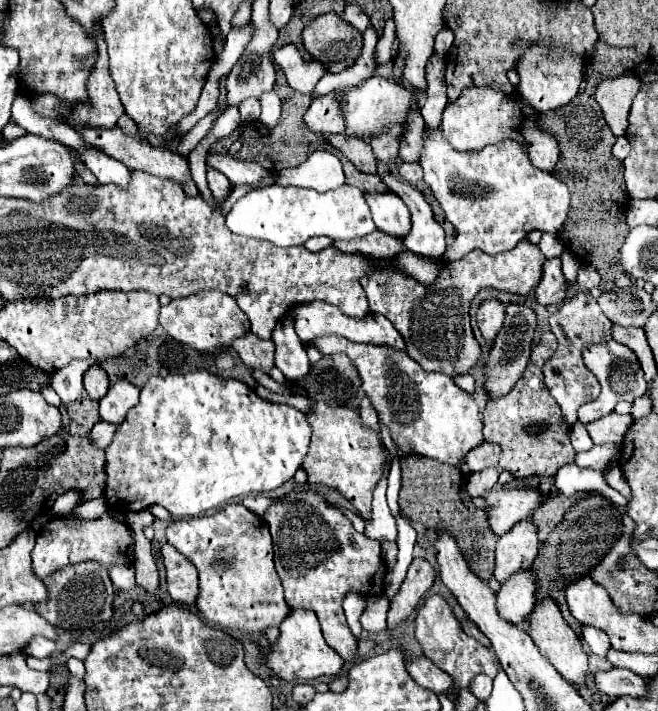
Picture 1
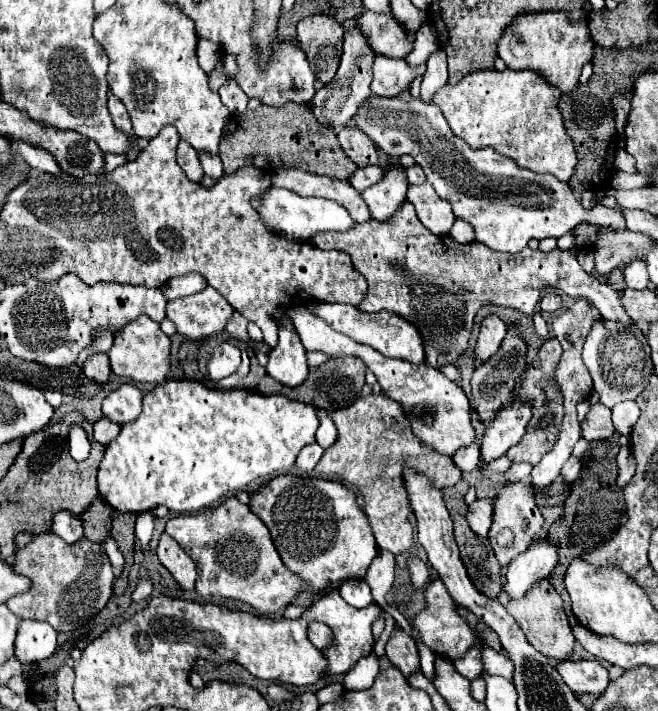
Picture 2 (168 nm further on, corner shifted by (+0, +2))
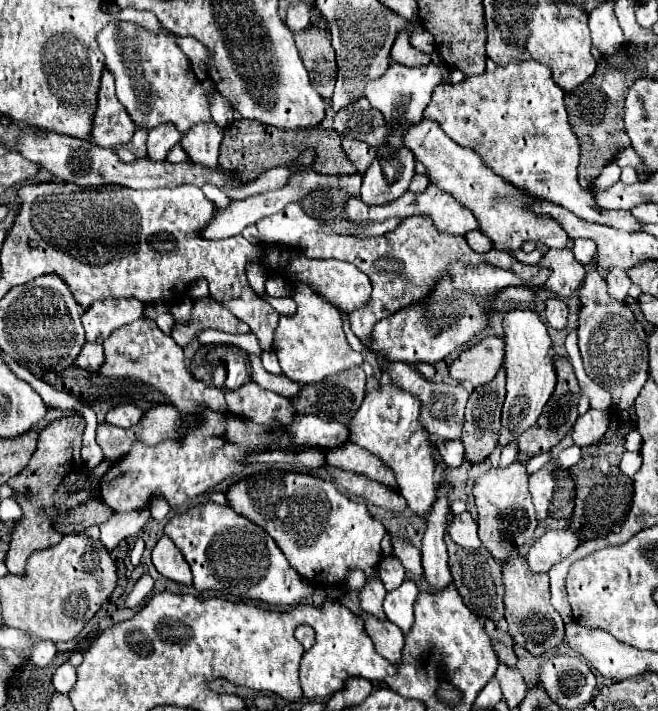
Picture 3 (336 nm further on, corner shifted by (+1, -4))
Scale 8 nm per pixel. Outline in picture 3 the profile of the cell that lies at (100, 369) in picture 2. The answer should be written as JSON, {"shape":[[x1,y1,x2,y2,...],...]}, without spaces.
{"shape":[[85,344,79,358,75,360,75,364,87,372,97,372,105,362,103,356,103,346,101,344]]}

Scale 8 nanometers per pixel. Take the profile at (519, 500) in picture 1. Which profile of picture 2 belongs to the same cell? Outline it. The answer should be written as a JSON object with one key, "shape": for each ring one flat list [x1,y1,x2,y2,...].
{"shape":[[476,500,468,506,468,526,472,526,472,532,478,536,486,536,488,528,492,524,492,500]]}

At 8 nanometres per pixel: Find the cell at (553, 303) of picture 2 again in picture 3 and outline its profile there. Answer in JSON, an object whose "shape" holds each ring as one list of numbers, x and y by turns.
{"shape":[[559,298,547,300,545,316,547,316,547,322,549,322,553,328,557,328,557,330,565,328,565,324,567,324,567,314,569,314,569,310,567,310,567,304,565,304,563,300,559,300]]}

